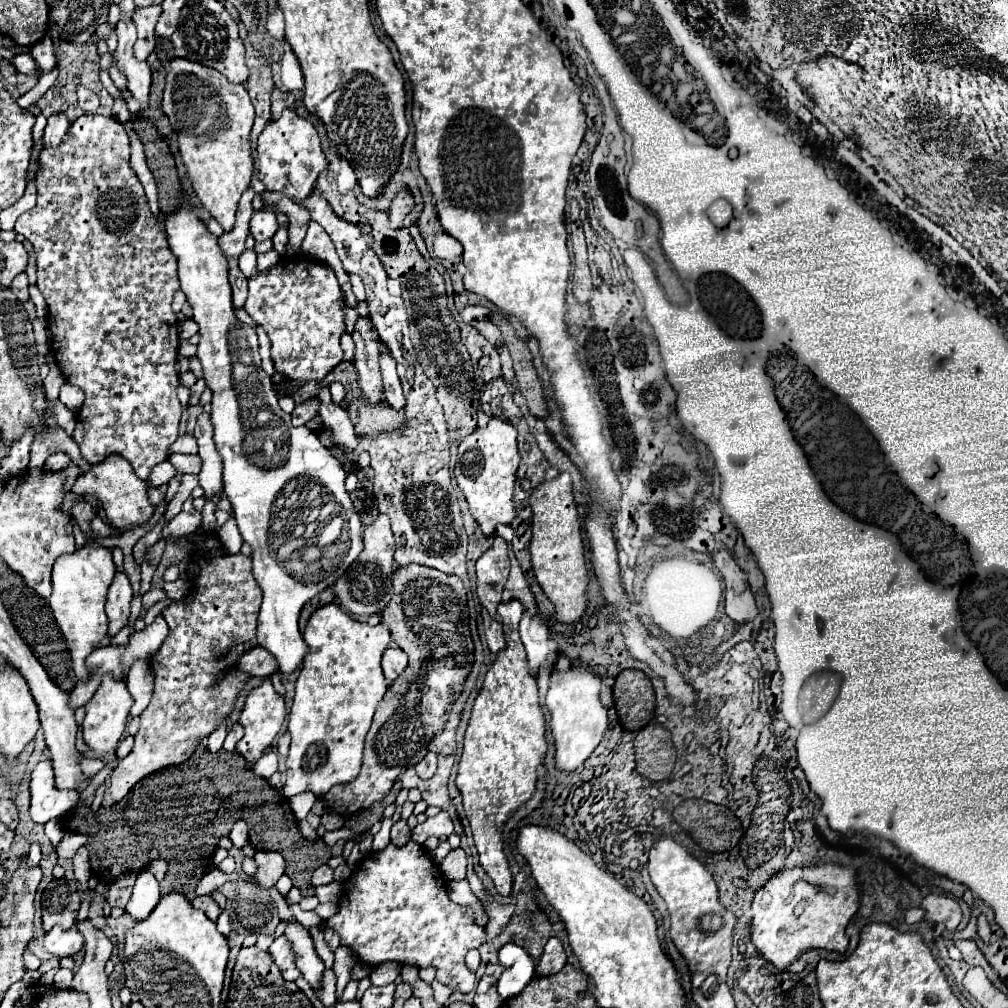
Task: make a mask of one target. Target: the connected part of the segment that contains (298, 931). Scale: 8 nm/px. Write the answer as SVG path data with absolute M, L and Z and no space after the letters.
M283 920L283 924L285 924L285 936L287 940L291 940L295 964L301 970L301 976L311 984L315 992L319 992L325 964L315 952L315 944L309 928L295 920Z

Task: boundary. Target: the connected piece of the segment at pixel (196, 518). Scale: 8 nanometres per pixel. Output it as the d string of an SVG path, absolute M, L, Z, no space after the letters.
M195 510L193 514L185 514L185 512L179 512L171 522L167 522L163 526L163 538L169 538L169 536L185 536L185 534L191 534L199 528L201 524L201 514Z

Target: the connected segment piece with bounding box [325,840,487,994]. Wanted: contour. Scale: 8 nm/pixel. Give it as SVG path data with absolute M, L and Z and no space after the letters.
M413 840L401 848L389 844L381 852L369 852L349 878L337 914L327 918L325 926L339 934L341 944L351 948L363 964L379 966L387 960L393 960L419 968L435 966L439 982L449 986L453 992L467 994L475 988L475 972L465 966L465 954L471 948L479 948L487 940L487 930L475 922L475 912L471 906L461 906L449 900L445 878L433 870L437 870L437 864L429 852L421 850L421 844Z

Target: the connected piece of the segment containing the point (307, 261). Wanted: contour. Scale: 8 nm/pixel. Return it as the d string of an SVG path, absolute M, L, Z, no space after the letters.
M303 256L299 258L299 262L279 262L267 272L257 272L249 280L245 310L267 332L271 340L271 358L275 370L279 370L287 380L293 380L297 386L307 380L323 380L343 360L343 350L339 346L339 338L345 332L341 312L341 288L337 284L335 272L327 264L313 262L313 258Z

